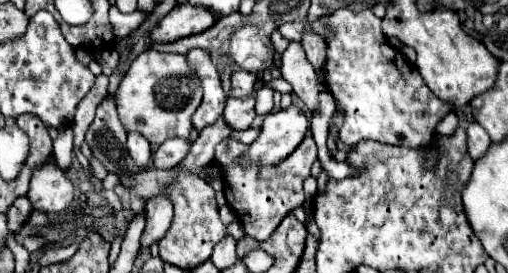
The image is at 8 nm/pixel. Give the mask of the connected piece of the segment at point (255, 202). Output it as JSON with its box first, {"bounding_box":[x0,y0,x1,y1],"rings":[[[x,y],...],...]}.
{"bounding_box":[214,135,317,241],"rings":[[[311,135],[303,139],[303,143],[278,166],[262,167],[252,164],[243,167],[238,163],[238,158],[247,150],[248,146],[239,143],[237,139],[229,137],[223,139],[215,147],[214,159],[221,169],[223,168],[223,185],[225,185],[225,199],[227,205],[233,209],[237,221],[243,225],[245,233],[257,241],[265,241],[283,217],[293,211],[295,207],[303,205],[303,181],[311,175],[311,165],[317,159],[317,147]]]}

